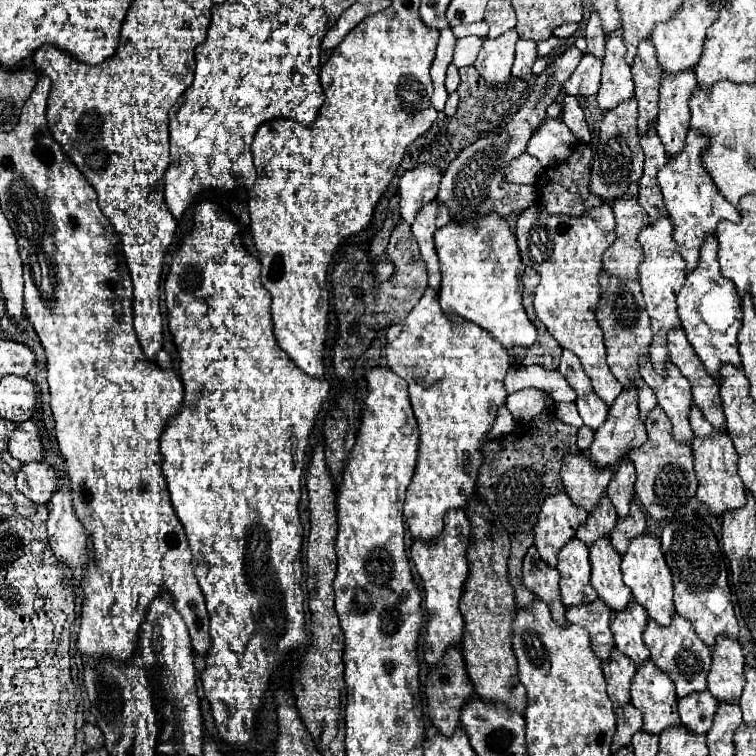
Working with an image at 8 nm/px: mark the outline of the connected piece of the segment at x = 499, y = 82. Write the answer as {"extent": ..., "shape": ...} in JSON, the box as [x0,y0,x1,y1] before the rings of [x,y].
{"extent":[473,28,519,90],"shape":[[[511,28],[499,38],[495,40],[487,38],[483,42],[483,48],[473,66],[491,88],[499,88],[499,90],[507,88],[511,80],[511,66],[513,66],[517,38],[519,38],[517,32]]]}

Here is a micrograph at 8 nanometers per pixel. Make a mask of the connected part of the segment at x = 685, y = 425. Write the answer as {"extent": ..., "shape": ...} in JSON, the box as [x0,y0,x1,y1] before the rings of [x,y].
{"extent":[641,360,695,444],"shape":[[[649,360],[641,362],[641,376],[653,388],[659,406],[665,410],[669,420],[673,422],[673,438],[679,444],[691,444],[695,434],[689,424],[689,412],[693,406],[689,380],[667,360],[667,374],[661,376],[655,372]]]}

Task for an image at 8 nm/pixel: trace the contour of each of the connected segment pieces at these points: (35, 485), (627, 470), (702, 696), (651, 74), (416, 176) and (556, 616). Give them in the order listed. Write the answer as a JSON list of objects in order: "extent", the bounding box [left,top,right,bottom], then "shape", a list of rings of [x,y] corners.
[{"extent":[17,462,57,504],"shape":[[[41,462],[23,464],[17,472],[17,490],[35,504],[47,504],[53,488],[57,488],[57,476],[53,468]]]},{"extent":[607,458,635,518],"shape":[[[627,458],[621,460],[619,470],[607,488],[607,498],[617,508],[619,518],[625,518],[629,514],[629,504],[635,498],[635,468]]]},{"extent":[679,692,717,736],"shape":[[[695,692],[685,700],[679,700],[679,716],[683,726],[695,734],[703,736],[713,726],[713,716],[717,712],[717,700],[709,692]]]},{"extent":[631,40,661,136],"shape":[[[651,40],[639,44],[637,60],[631,66],[633,82],[635,82],[635,100],[639,104],[639,136],[645,136],[647,128],[657,120],[657,100],[661,86],[661,66],[655,56],[655,48]]]},{"extent":[399,166,441,224],"shape":[[[417,166],[407,170],[399,182],[399,196],[401,196],[401,218],[413,224],[417,212],[437,198],[439,192],[441,172],[437,166]]]},{"extent":[523,546,567,626],"shape":[[[531,546],[525,554],[525,560],[523,560],[523,584],[539,598],[543,600],[549,610],[551,610],[551,616],[553,620],[559,624],[559,626],[567,626],[567,618],[565,618],[565,612],[567,608],[563,606],[561,602],[561,596],[559,596],[559,572],[555,568],[549,568],[535,546]]]}]

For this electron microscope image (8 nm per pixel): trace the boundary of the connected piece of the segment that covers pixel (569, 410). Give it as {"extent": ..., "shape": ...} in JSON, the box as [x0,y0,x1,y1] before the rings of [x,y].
{"extent":[557,402,583,428],"shape":[[[573,402],[569,404],[557,404],[557,418],[563,422],[563,424],[569,424],[569,426],[575,426],[575,428],[581,428],[583,426],[583,420],[575,408]]]}

